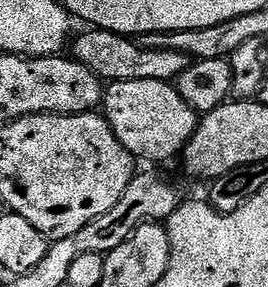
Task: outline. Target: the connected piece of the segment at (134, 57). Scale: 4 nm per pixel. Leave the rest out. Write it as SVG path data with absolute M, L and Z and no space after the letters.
M89 28L86 31L86 34L81 34L78 38L76 35L72 39L72 57L76 58L79 64L91 68L91 72L95 72L95 76L106 83L127 80L159 80L172 83L189 67L191 61L189 55L183 52L143 48L140 41L110 30Z

